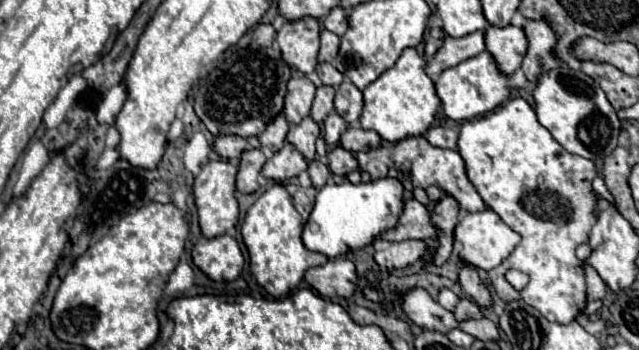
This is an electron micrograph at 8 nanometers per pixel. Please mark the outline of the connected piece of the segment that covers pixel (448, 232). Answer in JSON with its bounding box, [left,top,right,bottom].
[432,195,460,265]

